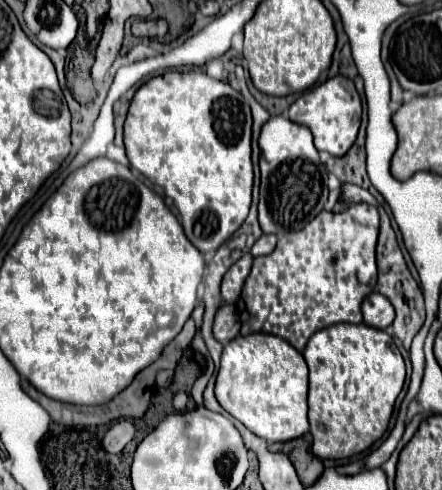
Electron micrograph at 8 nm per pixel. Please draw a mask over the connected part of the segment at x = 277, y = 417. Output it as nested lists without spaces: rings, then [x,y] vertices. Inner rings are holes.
[[[252,333],[246,337],[236,337],[224,345],[220,369],[216,375],[216,399],[218,403],[240,423],[244,423],[254,435],[266,439],[268,443],[290,441],[302,437],[309,431],[309,420],[306,411],[306,393],[308,393],[308,367],[300,351],[296,351],[290,343],[280,337],[268,333]]]

